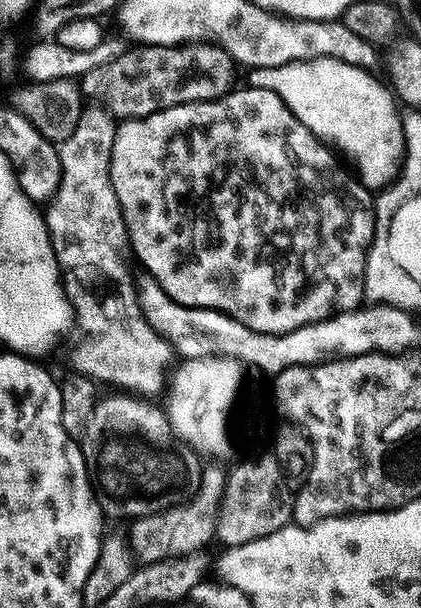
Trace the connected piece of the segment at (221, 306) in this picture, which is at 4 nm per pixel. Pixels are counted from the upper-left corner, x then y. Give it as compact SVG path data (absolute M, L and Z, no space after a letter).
M238 86L227 92L219 100L201 100L195 104L181 104L180 106L165 108L156 114L148 114L144 118L121 121L116 130L116 138L112 142L110 173L112 174L112 186L116 190L116 198L120 202L120 210L126 223L126 238L129 251L134 251L135 258L146 267L143 269L145 269L149 276L156 278L156 282L160 282L160 286L164 290L164 294L168 294L168 298L172 298L184 306L211 308L217 312L223 312L223 314L232 317L236 322L248 326L253 332L263 332L264 334L275 336L276 334L291 332L305 324L315 324L318 320L327 320L330 316L335 316L338 312L353 312L355 308L363 303L366 295L366 259L370 253L370 243L374 241L375 197L372 195L371 189L365 188L362 185L361 179L357 175L351 174L349 176L342 169L341 163L343 164L343 161L323 141L314 136L312 130L308 130L308 126L301 124L296 118L296 114L292 114L292 110L288 110L288 106L284 106L284 102L275 92L257 86L251 86L251 88L241 88L241 86Z

